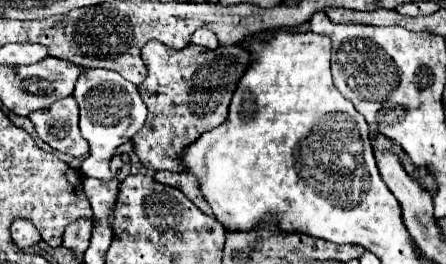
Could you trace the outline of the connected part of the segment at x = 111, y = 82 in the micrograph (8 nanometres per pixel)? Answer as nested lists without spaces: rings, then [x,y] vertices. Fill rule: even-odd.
[[[84,70],[76,80],[74,98],[80,106],[80,132],[90,144],[90,154],[82,162],[82,174],[94,176],[100,180],[112,178],[110,160],[116,154],[118,146],[132,140],[132,136],[146,122],[146,106],[140,98],[138,88],[122,78],[114,70]]]

